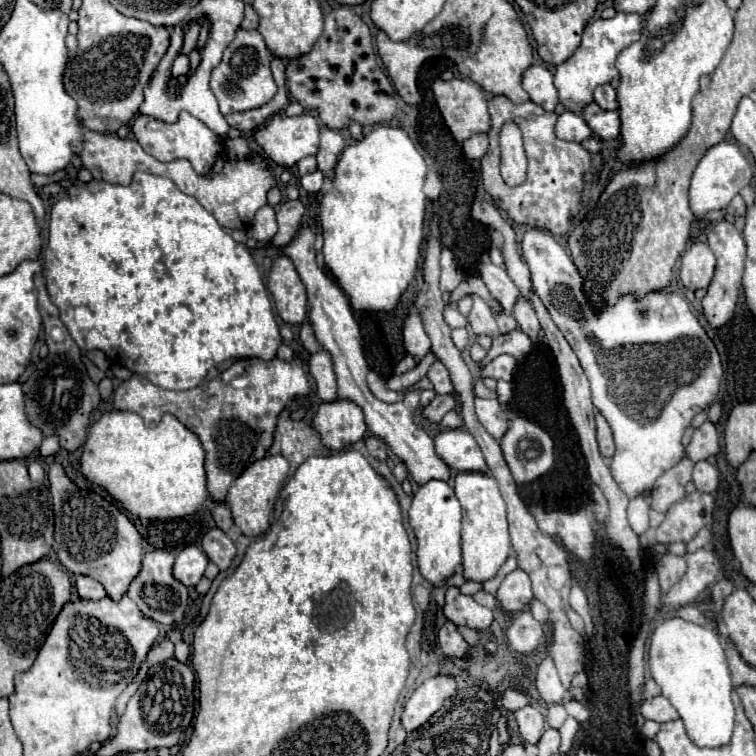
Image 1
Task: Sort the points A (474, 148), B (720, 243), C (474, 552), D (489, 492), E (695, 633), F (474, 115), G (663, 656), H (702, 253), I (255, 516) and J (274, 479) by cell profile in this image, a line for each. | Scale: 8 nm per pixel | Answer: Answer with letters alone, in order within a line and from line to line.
A
B
C D
E G
F
H
I J

